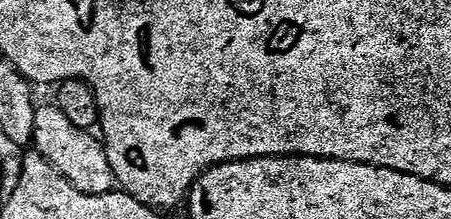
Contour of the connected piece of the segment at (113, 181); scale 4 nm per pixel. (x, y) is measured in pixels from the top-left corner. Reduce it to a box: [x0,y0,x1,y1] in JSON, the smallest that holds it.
[34,105,118,195]

